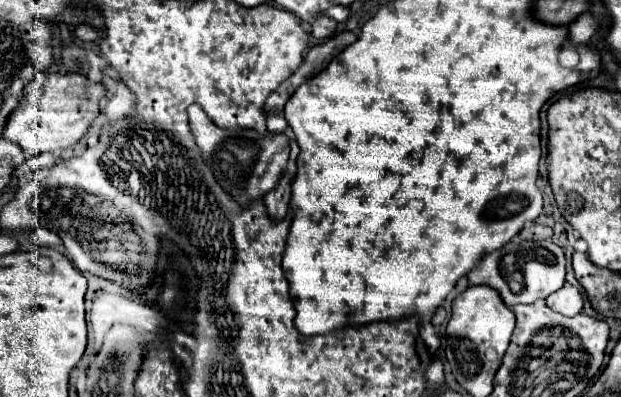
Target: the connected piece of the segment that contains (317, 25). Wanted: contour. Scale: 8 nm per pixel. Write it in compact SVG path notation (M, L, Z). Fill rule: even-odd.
M318 17L312 25L312 35L316 39L328 39L334 35L334 31L336 31L336 21L328 17Z

